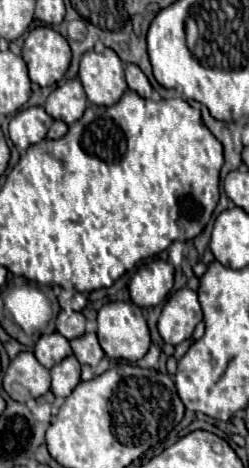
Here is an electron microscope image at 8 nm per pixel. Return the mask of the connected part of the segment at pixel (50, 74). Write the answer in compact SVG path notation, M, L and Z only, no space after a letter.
M41 26L31 30L25 38L23 60L29 68L31 82L47 88L65 76L71 62L71 48L59 32Z

